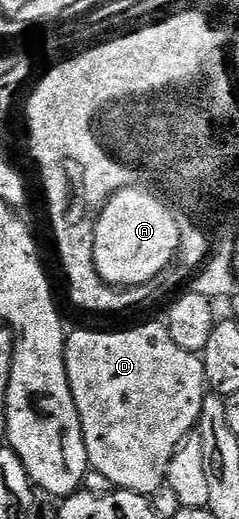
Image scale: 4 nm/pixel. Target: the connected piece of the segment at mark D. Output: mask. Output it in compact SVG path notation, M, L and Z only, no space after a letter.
M162 323L122 329L119 333L78 329L66 339L66 370L72 399L80 415L91 470L118 489L143 495L158 493L166 485L168 467L176 451L195 432L204 399L208 396L201 356L184 351L184 347L176 347L172 335Z

